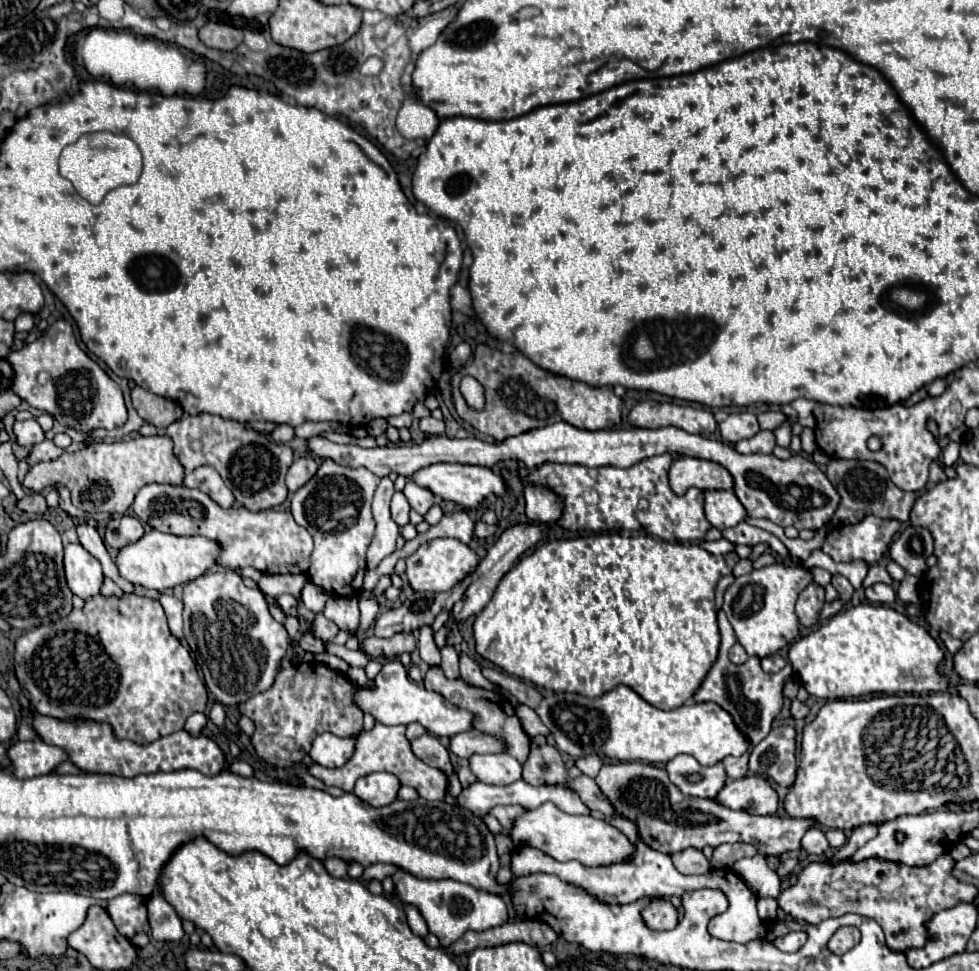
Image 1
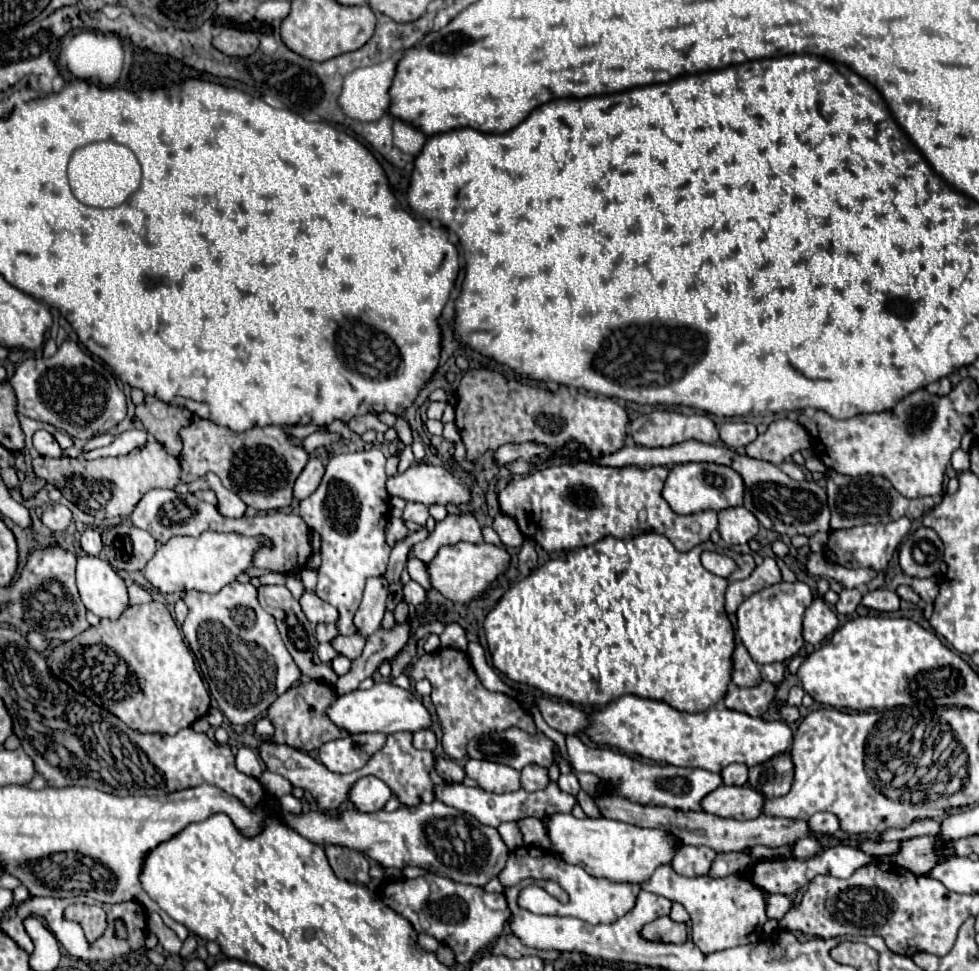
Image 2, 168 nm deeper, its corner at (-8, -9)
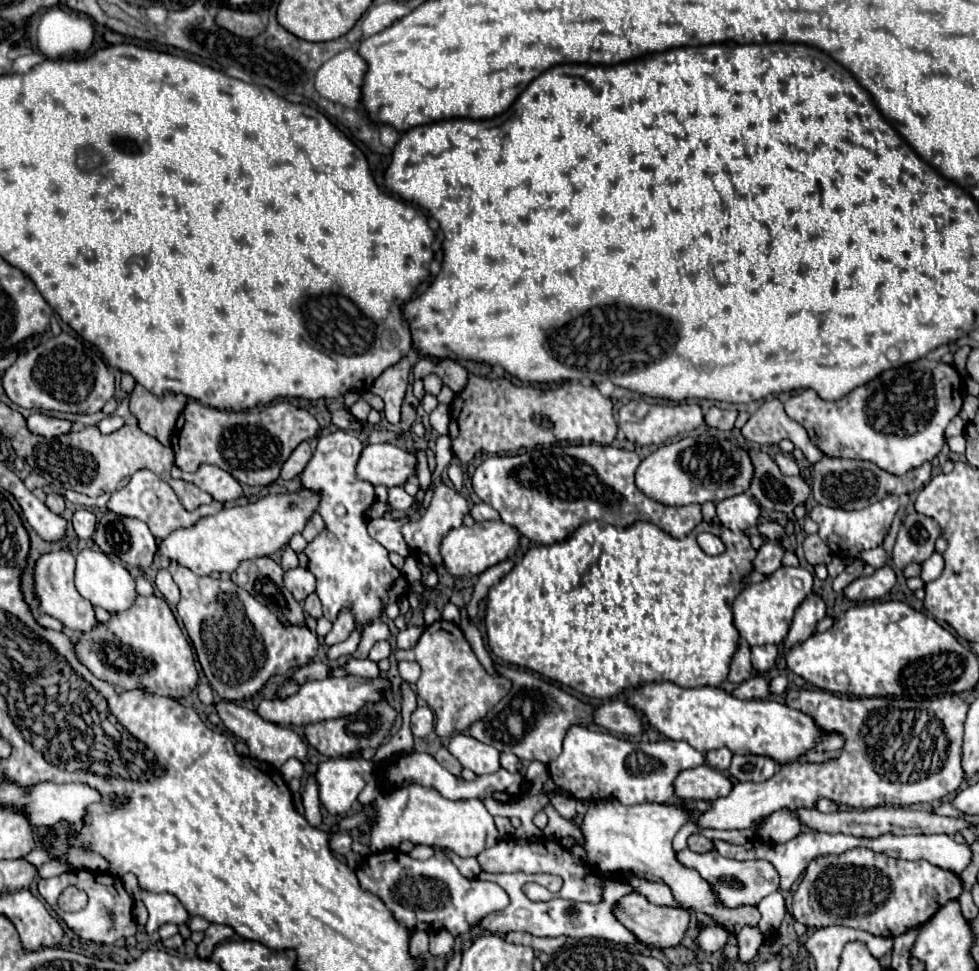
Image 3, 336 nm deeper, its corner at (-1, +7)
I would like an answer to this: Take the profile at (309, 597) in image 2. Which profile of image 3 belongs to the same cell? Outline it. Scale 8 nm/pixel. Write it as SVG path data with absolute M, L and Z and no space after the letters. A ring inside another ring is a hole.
M301 566L293 568L293 570L285 570L283 582L285 582L285 588L299 602L303 602L311 592L315 592L315 576L311 576L311 572Z

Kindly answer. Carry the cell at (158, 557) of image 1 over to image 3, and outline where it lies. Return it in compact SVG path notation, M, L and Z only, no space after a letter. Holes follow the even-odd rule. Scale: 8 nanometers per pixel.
M299 488L285 494L267 494L251 504L223 508L215 516L199 520L193 528L181 528L171 532L161 544L159 552L167 560L179 560L179 564L191 568L199 576L211 572L233 572L243 560L271 556L289 544L291 536L303 532L311 514L319 508L321 494L317 490Z

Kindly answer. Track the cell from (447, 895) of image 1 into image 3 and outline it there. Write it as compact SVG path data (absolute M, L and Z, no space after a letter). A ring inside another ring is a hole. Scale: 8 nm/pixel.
M401 850L369 854L359 862L357 878L361 888L375 894L389 908L395 922L411 932L449 930L453 936L459 936L473 930L483 916L503 910L509 904L509 896L501 886L465 878L439 850L429 860L413 860Z

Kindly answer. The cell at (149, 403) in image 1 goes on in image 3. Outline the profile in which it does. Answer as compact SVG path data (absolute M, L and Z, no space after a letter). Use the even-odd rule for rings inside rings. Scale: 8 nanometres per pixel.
M137 384L131 392L131 412L139 420L139 428L155 436L163 446L169 446L171 432L185 404L187 398L183 394L155 396L141 384Z

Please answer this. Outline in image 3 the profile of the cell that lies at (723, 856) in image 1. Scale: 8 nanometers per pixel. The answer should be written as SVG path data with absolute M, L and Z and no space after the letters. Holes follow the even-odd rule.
M691 834L687 838L687 846L693 850L693 852L707 852L713 848L713 844L705 838L705 836L699 836L699 834Z

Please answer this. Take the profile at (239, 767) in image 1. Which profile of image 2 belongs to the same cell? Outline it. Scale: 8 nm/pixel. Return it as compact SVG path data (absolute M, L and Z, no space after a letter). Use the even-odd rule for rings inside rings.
M262 772L262 776L258 778L260 784L274 796L274 798L282 798L284 794L290 794L292 792L292 784L280 776L280 774L274 774L274 772Z

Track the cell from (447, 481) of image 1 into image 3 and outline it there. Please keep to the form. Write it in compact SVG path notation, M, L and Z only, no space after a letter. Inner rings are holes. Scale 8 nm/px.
M365 444L355 466L359 480L373 486L403 486L417 470L413 452L407 452L393 444Z

